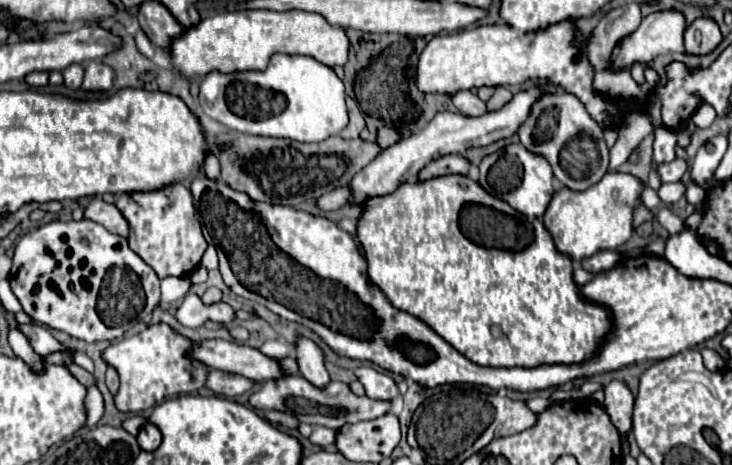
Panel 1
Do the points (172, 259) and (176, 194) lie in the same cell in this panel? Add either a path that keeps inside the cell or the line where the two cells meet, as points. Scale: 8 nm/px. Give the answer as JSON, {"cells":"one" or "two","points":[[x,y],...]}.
{"cells":"one","points":[[172,214]]}

